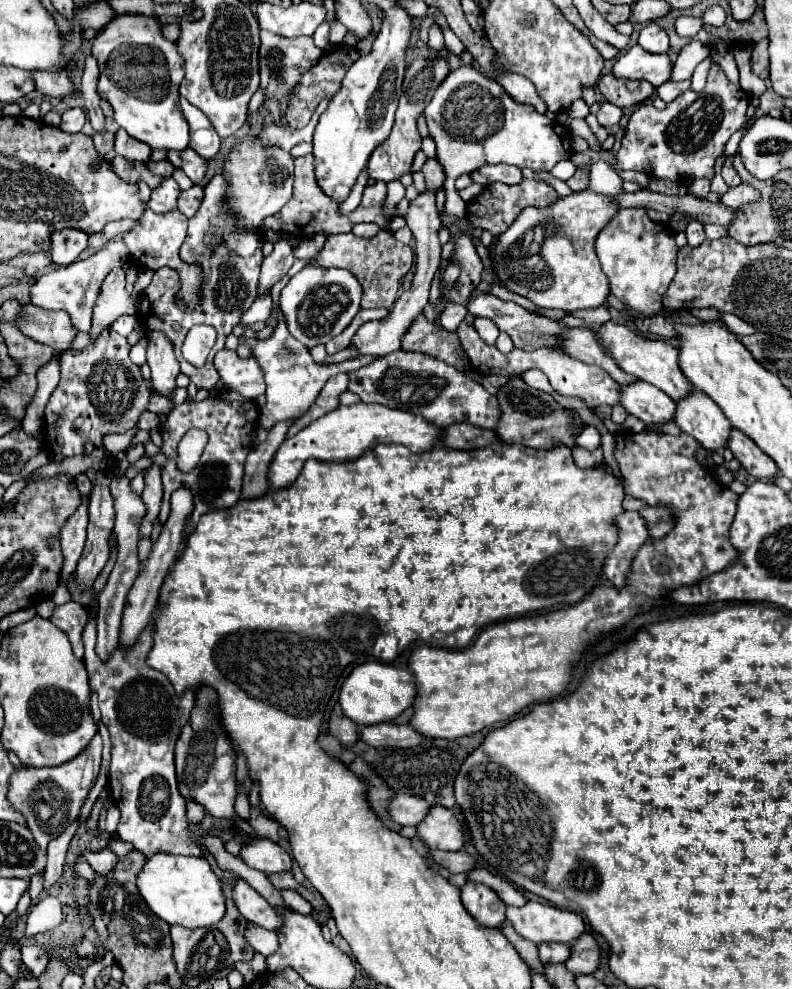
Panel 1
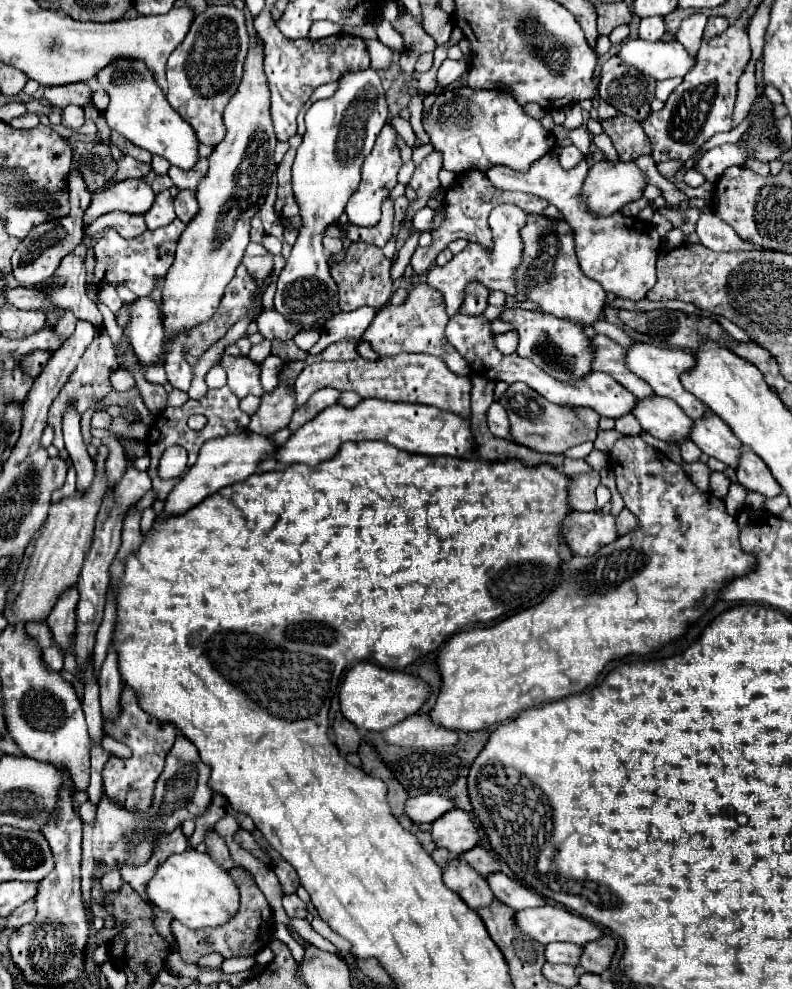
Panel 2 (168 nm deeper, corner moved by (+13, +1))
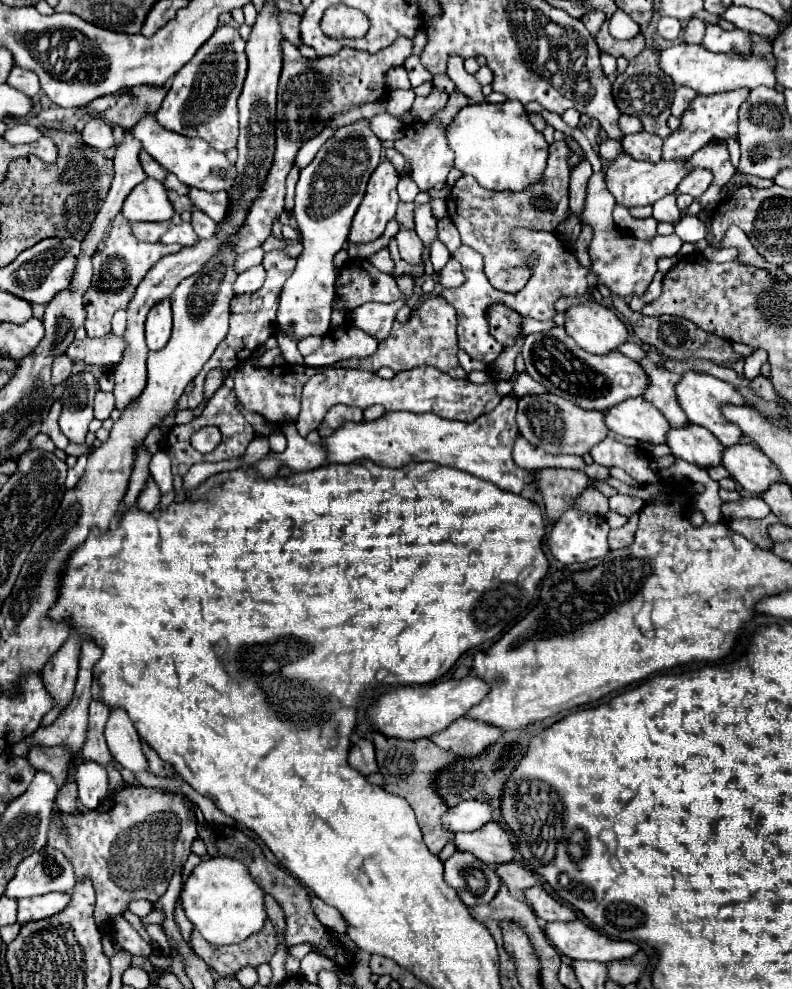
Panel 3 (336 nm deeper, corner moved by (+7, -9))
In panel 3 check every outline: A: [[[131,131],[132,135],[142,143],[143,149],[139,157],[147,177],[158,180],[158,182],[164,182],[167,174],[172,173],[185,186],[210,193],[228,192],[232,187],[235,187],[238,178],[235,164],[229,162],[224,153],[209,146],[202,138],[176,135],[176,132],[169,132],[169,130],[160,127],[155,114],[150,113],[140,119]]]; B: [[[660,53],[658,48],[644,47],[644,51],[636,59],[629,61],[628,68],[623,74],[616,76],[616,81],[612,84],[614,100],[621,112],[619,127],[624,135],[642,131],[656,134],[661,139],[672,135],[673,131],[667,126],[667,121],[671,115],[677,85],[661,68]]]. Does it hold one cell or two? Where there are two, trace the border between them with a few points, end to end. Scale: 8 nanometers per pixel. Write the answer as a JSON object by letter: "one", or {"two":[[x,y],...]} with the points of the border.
{"A":{"two":[[143,149],[156,160],[169,172]]},"B":{"two":[[621,115],[635,115],[641,122],[644,130]]}}

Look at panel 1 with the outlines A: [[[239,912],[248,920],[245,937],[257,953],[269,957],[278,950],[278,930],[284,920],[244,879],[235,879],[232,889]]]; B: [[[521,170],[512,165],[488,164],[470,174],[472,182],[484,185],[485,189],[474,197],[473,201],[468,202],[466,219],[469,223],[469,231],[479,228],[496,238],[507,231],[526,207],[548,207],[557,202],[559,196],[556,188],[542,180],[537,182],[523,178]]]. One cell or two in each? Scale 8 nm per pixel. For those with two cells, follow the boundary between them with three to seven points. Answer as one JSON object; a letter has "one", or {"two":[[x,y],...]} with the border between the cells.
{"A":{"two":[[248,922],[259,924],[264,928],[277,932]]},"B":{"two":[[523,179],[514,184],[494,181],[485,186]]}}

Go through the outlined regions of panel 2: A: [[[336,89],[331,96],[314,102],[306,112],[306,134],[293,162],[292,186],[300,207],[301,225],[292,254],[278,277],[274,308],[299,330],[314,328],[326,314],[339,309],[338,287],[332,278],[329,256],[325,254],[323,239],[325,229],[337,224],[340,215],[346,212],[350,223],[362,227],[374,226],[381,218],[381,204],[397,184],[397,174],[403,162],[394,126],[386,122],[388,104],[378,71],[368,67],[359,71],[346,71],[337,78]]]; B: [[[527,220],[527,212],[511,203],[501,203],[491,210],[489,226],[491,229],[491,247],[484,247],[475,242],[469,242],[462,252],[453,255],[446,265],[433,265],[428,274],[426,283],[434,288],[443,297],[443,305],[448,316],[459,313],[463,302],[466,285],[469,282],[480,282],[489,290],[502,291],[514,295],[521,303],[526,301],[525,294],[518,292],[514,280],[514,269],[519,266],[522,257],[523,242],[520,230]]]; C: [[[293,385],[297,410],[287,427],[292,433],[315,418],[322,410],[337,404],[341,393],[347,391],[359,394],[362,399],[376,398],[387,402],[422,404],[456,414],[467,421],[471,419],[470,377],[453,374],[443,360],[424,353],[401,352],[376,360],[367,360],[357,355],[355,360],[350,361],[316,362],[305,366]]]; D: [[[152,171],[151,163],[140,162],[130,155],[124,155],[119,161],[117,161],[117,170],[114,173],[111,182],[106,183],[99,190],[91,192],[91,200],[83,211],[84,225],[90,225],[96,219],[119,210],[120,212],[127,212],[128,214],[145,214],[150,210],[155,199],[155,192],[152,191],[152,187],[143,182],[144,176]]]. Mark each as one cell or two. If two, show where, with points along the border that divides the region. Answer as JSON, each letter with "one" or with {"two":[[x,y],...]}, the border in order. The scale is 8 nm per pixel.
{"A":{"two":[[387,122],[378,132],[372,149],[361,164],[358,185],[349,196],[345,211]]},"B":"one","C":{"two":[[340,393],[333,387],[320,387],[303,404],[297,407]]},"D":{"two":[[142,179],[126,178],[111,182]]}}

